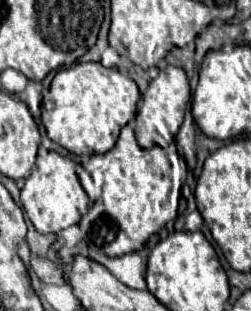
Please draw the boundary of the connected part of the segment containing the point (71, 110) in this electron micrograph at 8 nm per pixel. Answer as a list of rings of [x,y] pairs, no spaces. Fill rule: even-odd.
[[[79,62],[79,64],[73,64],[71,68],[63,68],[55,74],[51,88],[43,94],[41,122],[47,130],[47,136],[53,142],[67,148],[69,152],[73,152],[73,154],[105,154],[115,146],[119,130],[131,118],[135,118],[137,102],[139,102],[139,88],[129,76],[121,74],[115,68],[105,68],[99,62],[87,62],[87,64]]]

